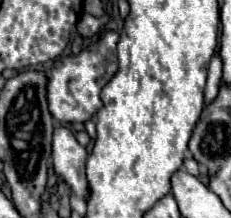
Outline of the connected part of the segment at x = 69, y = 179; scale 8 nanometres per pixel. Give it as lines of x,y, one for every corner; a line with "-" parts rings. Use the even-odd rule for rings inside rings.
58,127
54,131
52,143
52,165
54,173
62,177
74,195
88,201
88,179
84,173
88,151
82,147
76,137
66,127

